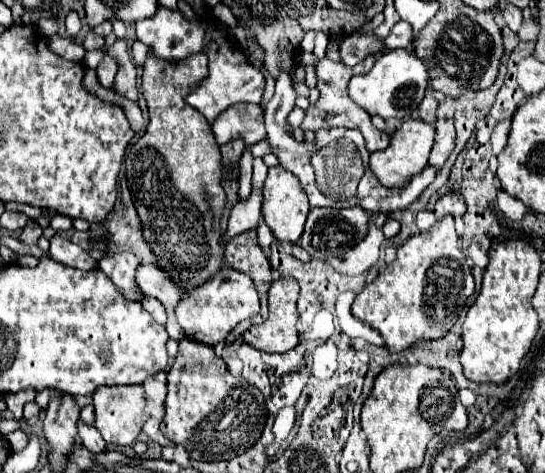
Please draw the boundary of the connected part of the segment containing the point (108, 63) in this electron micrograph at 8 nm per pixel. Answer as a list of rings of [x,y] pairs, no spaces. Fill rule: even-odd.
[[[104,57],[100,61],[100,65],[96,67],[96,75],[98,75],[98,83],[106,89],[112,89],[112,81],[114,81],[114,75],[116,75],[116,63],[112,61],[112,57]]]

